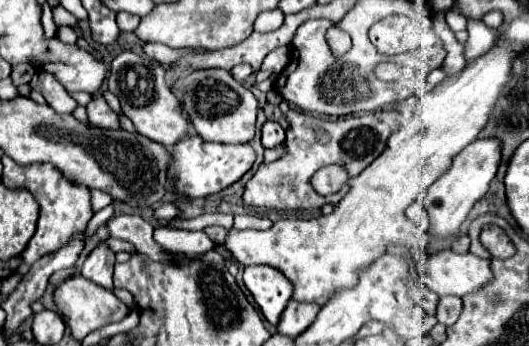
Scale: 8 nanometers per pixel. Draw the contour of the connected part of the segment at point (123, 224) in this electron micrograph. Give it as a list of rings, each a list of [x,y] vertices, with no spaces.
[[[140,215],[112,217],[108,221],[108,229],[110,229],[110,237],[118,237],[118,239],[126,239],[126,241],[134,243],[136,251],[146,253],[148,257],[154,257],[156,261],[178,259],[178,257],[170,255],[168,251],[164,251],[156,241],[152,241],[154,227],[148,221],[144,221]]]

